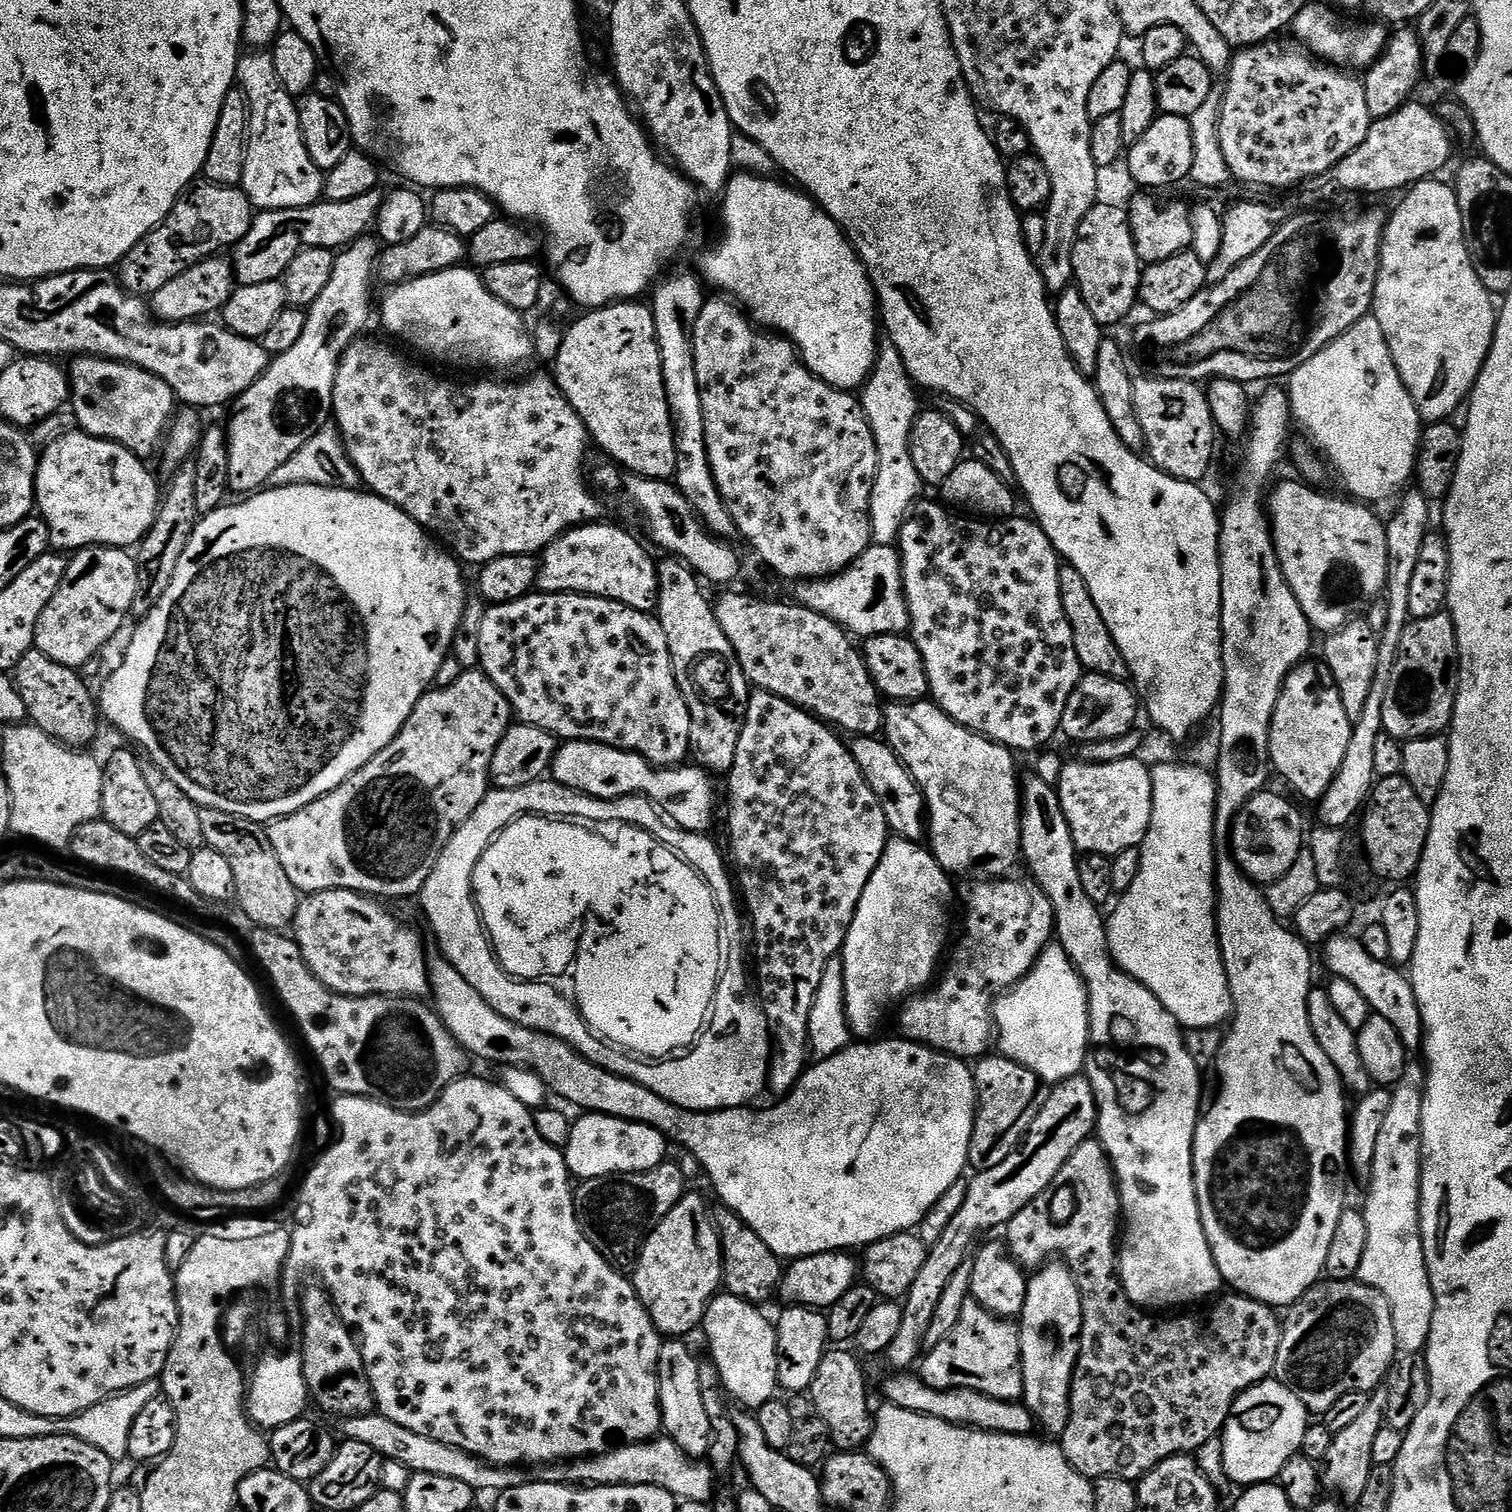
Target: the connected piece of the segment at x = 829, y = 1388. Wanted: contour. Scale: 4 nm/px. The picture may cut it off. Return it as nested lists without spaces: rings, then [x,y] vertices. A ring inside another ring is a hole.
[[[829,1350],[824,1353],[822,1366],[818,1366],[818,1374],[814,1374],[810,1398],[818,1414],[822,1414],[826,1422],[832,1448],[842,1452],[854,1452],[867,1445],[872,1436],[874,1420],[870,1412],[868,1416],[868,1380],[864,1377],[863,1366],[860,1365],[861,1357],[856,1354],[851,1356],[844,1351],[848,1350]]]

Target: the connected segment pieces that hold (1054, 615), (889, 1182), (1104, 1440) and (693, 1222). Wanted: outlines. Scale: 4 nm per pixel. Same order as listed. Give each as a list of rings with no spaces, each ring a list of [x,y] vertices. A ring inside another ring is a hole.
[[[940,502],[937,504],[924,503],[917,503],[913,507],[908,521],[902,526],[898,551],[904,575],[904,597],[908,600],[908,613],[910,614],[910,639],[914,641],[922,654],[931,699],[954,722],[966,726],[971,732],[981,732],[984,736],[996,741],[997,744],[1004,744],[1017,753],[1032,752],[1035,748],[1043,749],[1048,744],[1047,740],[1060,732],[1066,702],[1070,702],[1070,694],[1074,694],[1082,675],[1078,662],[1078,650],[1074,650],[1074,634],[1070,630],[1070,622],[1062,610],[1061,557],[1058,555],[1056,547],[1050,542],[1048,535],[1044,533],[1044,529],[1036,523],[1035,519],[1023,520],[1023,515],[1020,514],[1011,518],[969,518],[967,515],[949,510]]]
[[[445,958],[429,959],[428,983],[431,997],[436,998],[434,1007],[440,1016],[440,1021],[444,1023],[446,1030],[450,1030],[452,1037],[460,1043],[460,1047],[469,1057],[477,1056],[478,1059],[489,1060],[492,1064],[504,1064],[505,1069],[527,1070],[534,1074],[539,1083],[541,1080],[554,1095],[561,1096],[566,1103],[592,1112],[589,1116],[582,1117],[580,1121],[577,1119],[573,1123],[570,1142],[568,1147],[563,1149],[569,1173],[573,1177],[580,1176],[581,1181],[586,1181],[599,1176],[619,1176],[625,1172],[653,1172],[657,1166],[665,1163],[667,1156],[664,1155],[668,1152],[668,1140],[673,1140],[674,1143],[681,1144],[708,1171],[708,1176],[712,1179],[717,1194],[720,1195],[719,1203],[735,1212],[737,1216],[741,1216],[746,1222],[746,1226],[750,1226],[750,1230],[754,1230],[754,1234],[758,1234],[758,1238],[762,1238],[762,1242],[766,1242],[766,1246],[770,1246],[774,1255],[785,1261],[791,1262],[799,1260],[801,1256],[813,1256],[823,1252],[856,1250],[852,1248],[860,1250],[887,1236],[913,1231],[920,1225],[922,1218],[930,1210],[930,1206],[934,1206],[934,1202],[938,1202],[938,1198],[942,1198],[942,1194],[946,1194],[946,1190],[950,1190],[950,1186],[954,1186],[954,1182],[961,1180],[965,1175],[964,1168],[966,1172],[969,1167],[970,1138],[976,1125],[976,1078],[973,1069],[965,1061],[959,1060],[957,1056],[947,1056],[946,1053],[939,1052],[936,1048],[929,1048],[927,1044],[918,1044],[914,1040],[903,1038],[897,1038],[897,1040],[876,1038],[871,1042],[852,1042],[832,1057],[817,1059],[801,1076],[796,1087],[787,1096],[776,1102],[773,1108],[764,1108],[761,1112],[755,1112],[755,1107],[745,1106],[743,1108],[722,1108],[718,1112],[695,1112],[674,1106],[674,1102],[666,1102],[666,1098],[654,1094],[654,1090],[590,1062],[578,1049],[570,1047],[562,1038],[551,1036],[549,1032],[535,1032],[532,1028],[507,1020],[505,1016],[498,1014],[494,1010],[494,1006],[490,1006],[490,1002],[486,1002],[486,998],[482,998],[482,994],[478,994],[478,990],[474,990],[474,986],[470,986],[470,982],[466,982],[466,978],[462,978],[462,974],[458,974],[458,970],[451,961]]]
[[[1089,1138],[1058,1170],[1054,1182],[1034,1198],[1034,1202],[1027,1204],[1022,1211],[1014,1214],[1014,1218],[1006,1226],[1006,1243],[1008,1251],[1013,1254],[1020,1252],[1057,1252],[1059,1259],[1068,1265],[1074,1274],[1076,1285],[1082,1297],[1082,1330],[1080,1331],[1080,1357],[1076,1363],[1076,1369],[1072,1375],[1072,1393],[1070,1394],[1070,1418],[1062,1437],[1062,1447],[1064,1457],[1078,1470],[1078,1474],[1088,1477],[1095,1482],[1103,1476],[1113,1476],[1123,1480],[1139,1481],[1158,1462],[1162,1462],[1171,1456],[1183,1456],[1185,1454],[1195,1454],[1199,1448],[1210,1439],[1219,1437],[1224,1431],[1224,1423],[1228,1421],[1228,1415],[1232,1412],[1232,1407],[1237,1398],[1252,1388],[1255,1384],[1269,1379],[1275,1373],[1276,1359],[1278,1358],[1278,1346],[1284,1337],[1281,1317],[1276,1317],[1277,1309],[1271,1304],[1263,1304],[1257,1300],[1252,1300],[1249,1296],[1239,1294],[1221,1295],[1219,1299],[1211,1305],[1209,1312],[1204,1312],[1201,1316],[1184,1316],[1188,1314],[1172,1314],[1169,1320],[1155,1320],[1155,1315],[1149,1314],[1145,1309],[1137,1308],[1130,1302],[1130,1298],[1124,1293],[1124,1287],[1120,1285],[1120,1273],[1118,1271],[1118,1229],[1122,1224],[1122,1213],[1120,1211],[1120,1189],[1116,1182],[1116,1173],[1112,1170],[1112,1163],[1109,1162],[1104,1147],[1100,1145],[1099,1139]]]
[[[689,1191],[677,1202],[674,1210],[662,1218],[640,1251],[640,1258],[636,1261],[635,1268],[631,1269],[630,1279],[661,1337],[684,1338],[687,1337],[687,1332],[692,1332],[695,1328],[697,1331],[703,1325],[708,1304],[722,1288],[724,1255],[713,1213],[710,1208],[708,1212],[707,1202],[698,1193]]]

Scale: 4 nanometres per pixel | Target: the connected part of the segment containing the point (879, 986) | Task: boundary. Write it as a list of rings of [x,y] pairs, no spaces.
[[[899,838],[889,839],[874,874],[870,874],[870,882],[866,882],[866,890],[862,890],[854,922],[850,922],[850,930],[846,934],[842,949],[844,1008],[848,1028],[853,1037],[875,1037],[879,1033],[876,1031],[883,1026],[884,1019],[892,1007],[895,1009],[905,998],[911,997],[919,990],[927,989],[933,983],[937,975],[936,963],[939,962],[940,955],[944,952],[944,943],[948,940],[951,882],[953,883],[949,873],[944,872],[942,866],[938,866],[931,851],[923,843]]]

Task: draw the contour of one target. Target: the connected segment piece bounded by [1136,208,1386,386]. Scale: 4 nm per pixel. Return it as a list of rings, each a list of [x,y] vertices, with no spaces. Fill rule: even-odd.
[[[1372,208],[1361,216],[1323,216],[1320,212],[1304,212],[1292,215],[1281,225],[1280,229],[1256,254],[1246,258],[1236,269],[1229,272],[1220,286],[1205,287],[1200,292],[1169,316],[1152,318],[1136,332],[1136,340],[1144,351],[1144,356],[1156,367],[1155,375],[1162,380],[1190,380],[1193,382],[1211,382],[1215,379],[1228,379],[1240,386],[1251,386],[1255,380],[1272,380],[1275,376],[1287,378],[1298,366],[1310,362],[1314,354],[1318,354],[1327,344],[1334,342],[1346,330],[1350,330],[1363,316],[1372,312],[1372,299],[1376,293],[1376,279],[1380,273],[1380,248],[1384,245],[1384,228],[1386,212],[1380,208]]]

